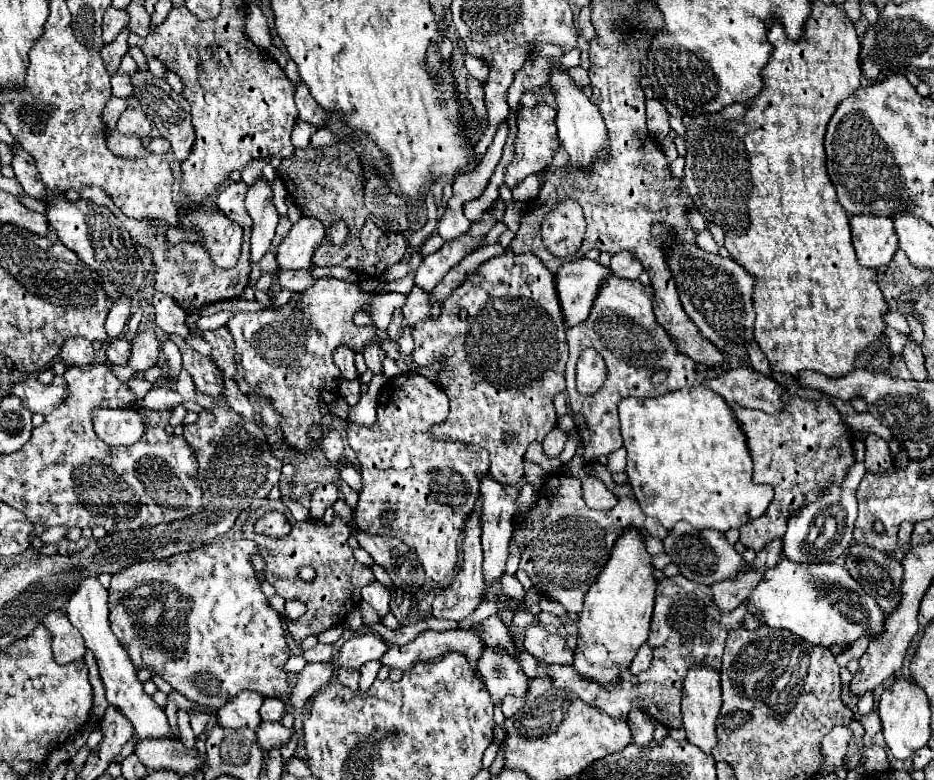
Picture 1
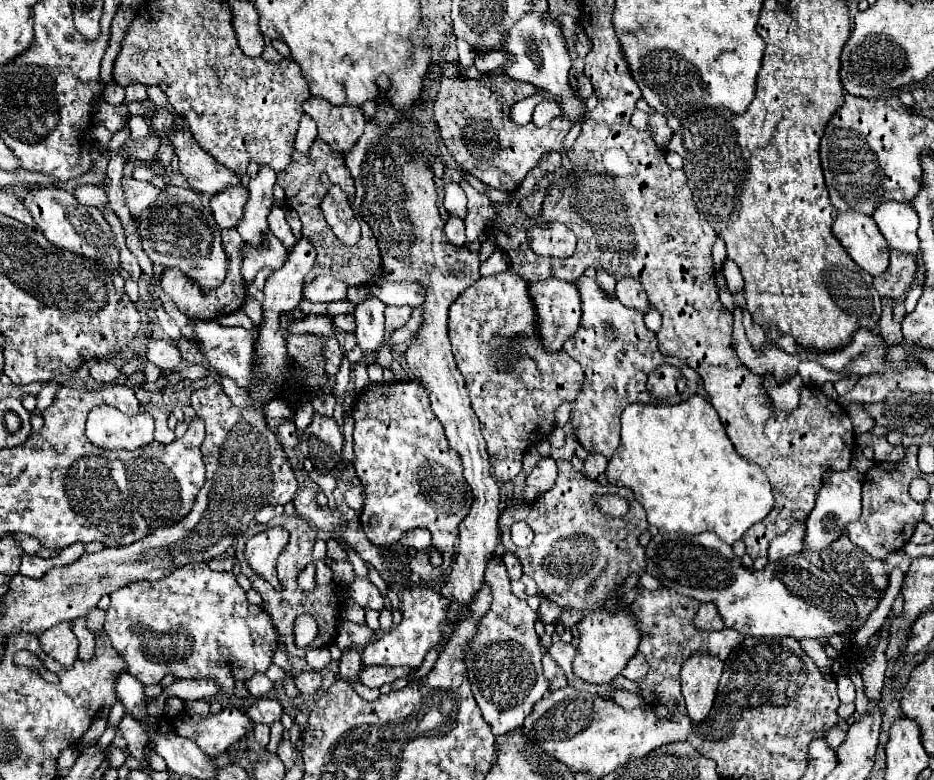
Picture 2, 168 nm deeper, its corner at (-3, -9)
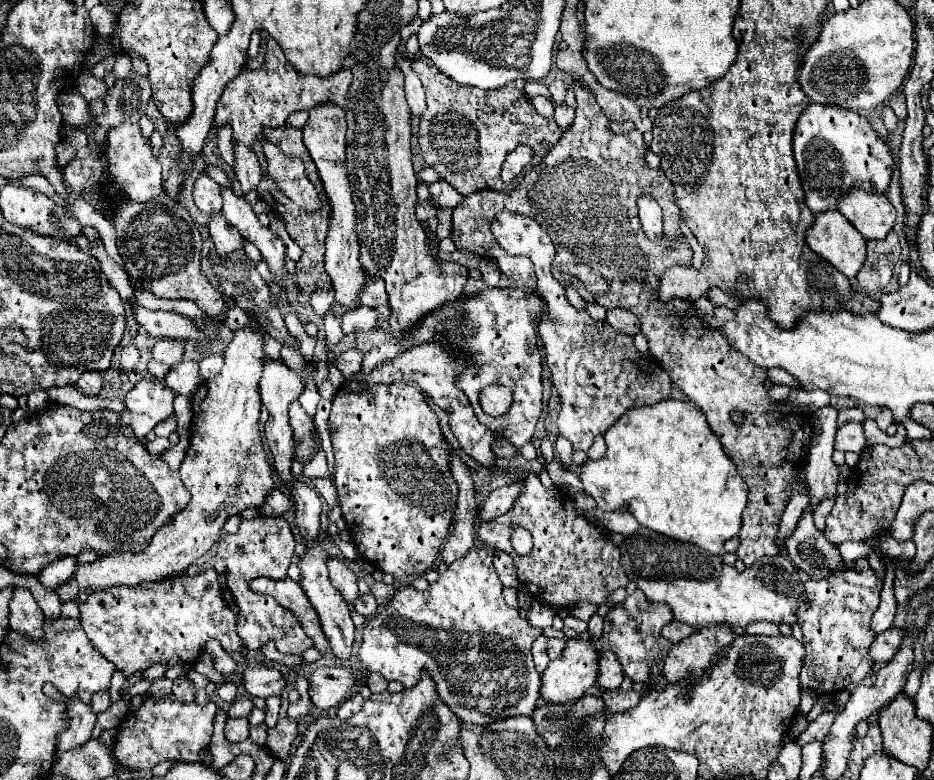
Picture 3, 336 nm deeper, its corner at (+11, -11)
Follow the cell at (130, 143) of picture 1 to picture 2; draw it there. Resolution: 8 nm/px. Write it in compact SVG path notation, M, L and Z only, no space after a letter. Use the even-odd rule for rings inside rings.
M131 118L129 120L129 130L133 138L145 138L149 134L149 126L145 122L145 118Z

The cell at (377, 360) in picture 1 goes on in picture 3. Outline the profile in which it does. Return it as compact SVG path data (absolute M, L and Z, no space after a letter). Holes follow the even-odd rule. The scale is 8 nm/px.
M319 104L309 110L309 120L303 128L303 142L317 164L319 176L325 184L325 192L331 202L331 226L327 234L327 252L325 252L325 270L333 282L335 300L345 308L353 310L361 306L359 294L365 284L365 274L359 264L359 242L355 234L355 204L351 200L351 188L345 168L345 112L335 104Z

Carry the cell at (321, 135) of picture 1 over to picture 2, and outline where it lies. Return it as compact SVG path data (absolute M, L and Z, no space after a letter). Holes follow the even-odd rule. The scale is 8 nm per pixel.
M369 120L363 136L345 154L345 164L353 170L357 198L353 202L355 212L371 226L381 252L383 278L391 282L417 282L425 290L423 324L413 342L405 350L407 364L415 378L431 392L431 408L443 424L451 450L461 456L463 476L473 490L471 512L459 526L459 550L451 572L441 582L441 594L451 598L451 614L469 602L483 582L487 560L491 558L499 538L499 488L491 474L489 454L479 430L479 420L471 410L463 378L451 358L451 344L447 336L447 312L467 286L481 278L479 254L469 252L465 246L451 250L453 246L445 236L445 222L437 212L437 188L431 168L421 150L413 146L413 132L397 132L397 122L389 128L381 128L375 120Z

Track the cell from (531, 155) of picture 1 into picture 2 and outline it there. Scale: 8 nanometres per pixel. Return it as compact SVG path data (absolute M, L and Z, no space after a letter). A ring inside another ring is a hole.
M505 74L487 78L441 78L439 94L433 104L435 124L449 154L463 172L473 174L489 188L513 192L523 182L527 172L535 168L547 150L565 152L563 138L567 136L571 122L555 118L547 126L535 126L533 122L519 126L509 118L511 106L517 100L537 94L537 88L527 82L511 82Z

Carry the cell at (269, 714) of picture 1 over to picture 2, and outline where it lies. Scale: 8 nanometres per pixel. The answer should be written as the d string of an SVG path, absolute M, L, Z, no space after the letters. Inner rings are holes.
M265 696L265 698L255 700L251 704L251 708L247 710L247 716L255 724L273 724L281 718L281 714L283 714L283 708L277 702L277 698L273 698L273 696Z

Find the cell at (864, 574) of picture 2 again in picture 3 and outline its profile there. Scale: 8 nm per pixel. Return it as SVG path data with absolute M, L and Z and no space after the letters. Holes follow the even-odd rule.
M805 512L785 542L791 562L805 572L811 580L823 580L837 570L847 570L845 560L839 554L839 548L825 538L821 530L815 528L811 512Z

